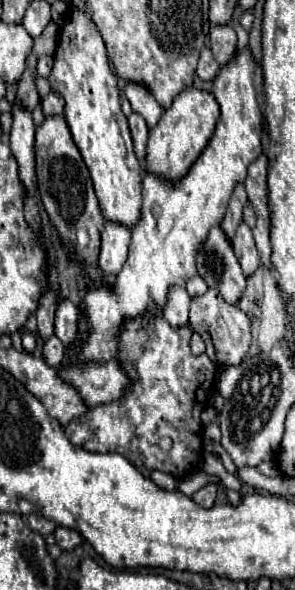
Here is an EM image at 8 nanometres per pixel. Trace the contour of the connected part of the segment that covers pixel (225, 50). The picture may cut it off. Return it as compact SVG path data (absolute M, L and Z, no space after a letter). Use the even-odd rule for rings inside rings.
M222 25L222 27L212 27L210 29L210 49L212 49L212 55L214 59L224 65L228 63L234 53L236 53L236 33L230 25Z

